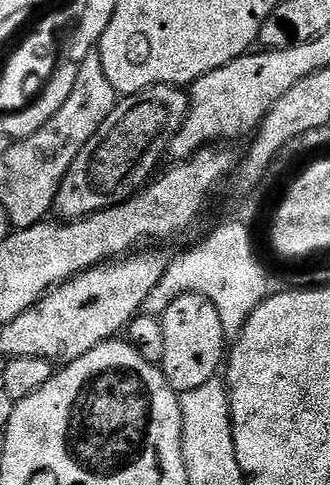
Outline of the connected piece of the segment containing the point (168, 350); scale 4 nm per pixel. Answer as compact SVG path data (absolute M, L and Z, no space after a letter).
M192 292L183 294L167 306L167 310L160 316L163 326L163 362L160 369L164 372L169 385L178 393L187 390L196 390L198 386L203 386L203 382L211 382L222 371L223 361L227 356L227 333L223 330L223 322L219 322L219 310L207 299Z

